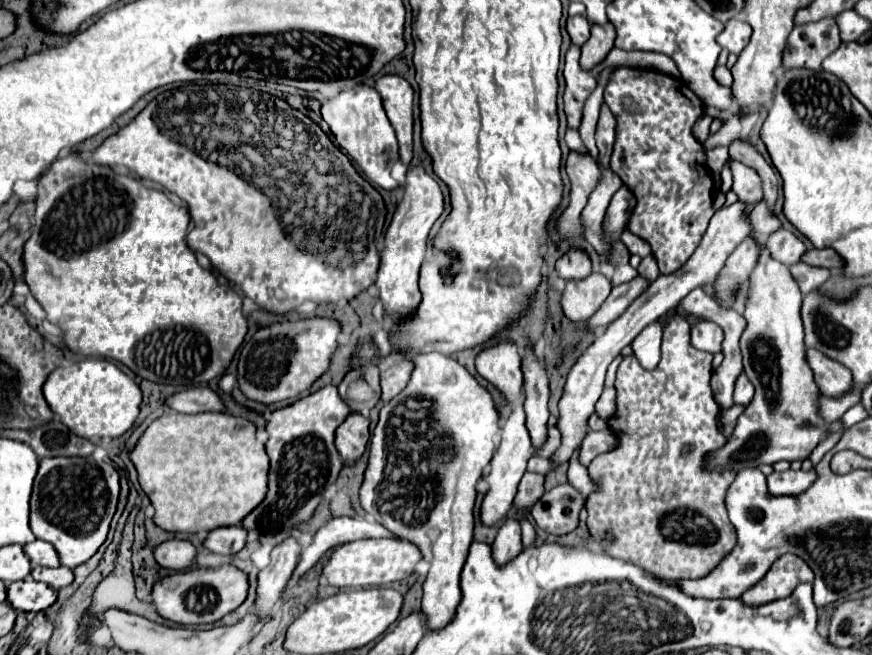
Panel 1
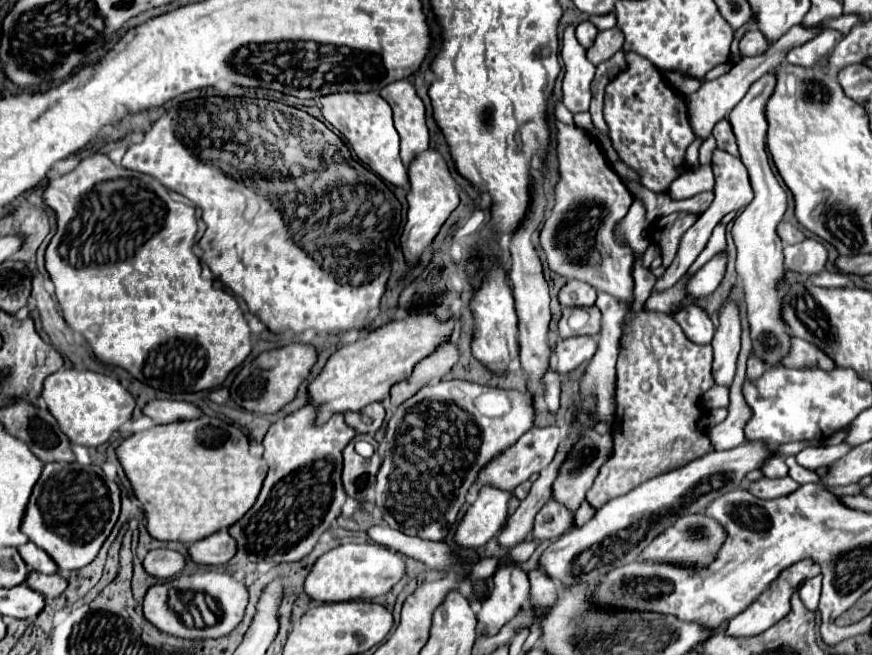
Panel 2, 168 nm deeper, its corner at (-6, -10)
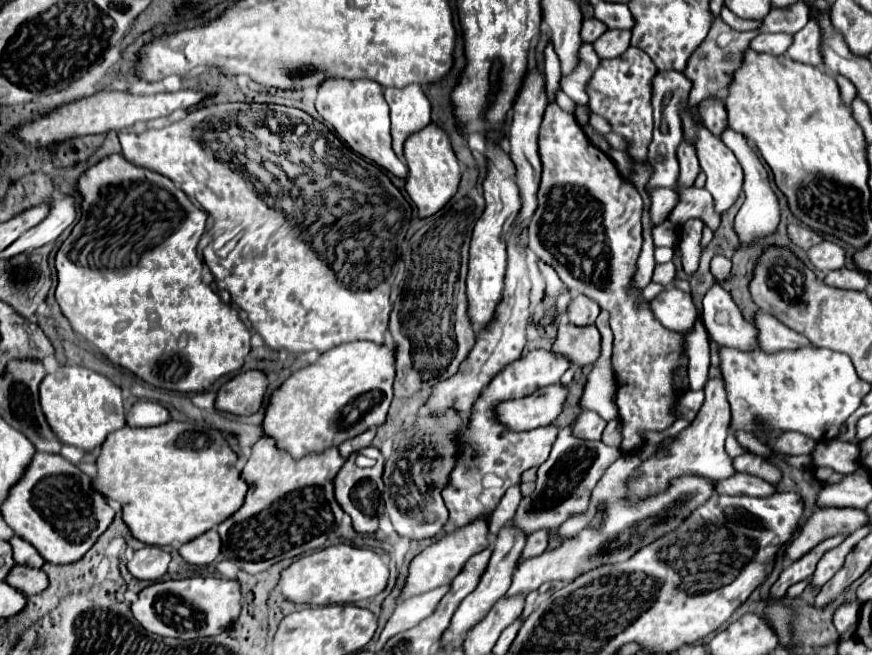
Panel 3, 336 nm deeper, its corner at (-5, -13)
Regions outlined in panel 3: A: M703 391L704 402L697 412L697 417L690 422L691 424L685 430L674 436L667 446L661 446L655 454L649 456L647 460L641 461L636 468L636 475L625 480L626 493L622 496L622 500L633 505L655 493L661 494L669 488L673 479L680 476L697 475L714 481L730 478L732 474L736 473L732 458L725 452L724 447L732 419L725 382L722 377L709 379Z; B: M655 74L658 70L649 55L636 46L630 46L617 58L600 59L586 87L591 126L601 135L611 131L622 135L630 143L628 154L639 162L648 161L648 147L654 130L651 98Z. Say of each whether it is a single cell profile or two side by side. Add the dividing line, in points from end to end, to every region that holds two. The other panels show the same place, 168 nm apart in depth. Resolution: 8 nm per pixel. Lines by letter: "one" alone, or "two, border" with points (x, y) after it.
A: one
B: two, border (591, 113), (600, 115), (612, 130)

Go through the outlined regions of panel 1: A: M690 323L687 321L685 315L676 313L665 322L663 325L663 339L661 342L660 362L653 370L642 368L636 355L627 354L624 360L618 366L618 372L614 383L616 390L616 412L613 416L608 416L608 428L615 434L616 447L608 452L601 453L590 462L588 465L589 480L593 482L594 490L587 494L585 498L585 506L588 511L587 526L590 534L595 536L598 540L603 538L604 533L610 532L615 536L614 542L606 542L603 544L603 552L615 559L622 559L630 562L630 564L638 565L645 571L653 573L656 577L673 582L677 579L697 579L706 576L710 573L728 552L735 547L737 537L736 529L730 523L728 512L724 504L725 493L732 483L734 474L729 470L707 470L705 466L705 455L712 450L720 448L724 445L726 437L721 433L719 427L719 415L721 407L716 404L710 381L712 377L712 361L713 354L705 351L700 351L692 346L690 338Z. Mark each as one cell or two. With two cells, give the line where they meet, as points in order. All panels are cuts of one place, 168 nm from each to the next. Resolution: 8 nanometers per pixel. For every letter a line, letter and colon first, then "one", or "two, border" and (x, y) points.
A: one

